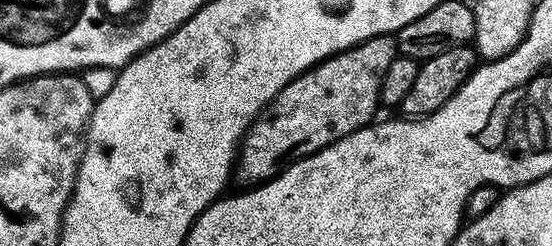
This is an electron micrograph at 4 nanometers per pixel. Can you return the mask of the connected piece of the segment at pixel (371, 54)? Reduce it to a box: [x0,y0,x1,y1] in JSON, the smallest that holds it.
[235,35,397,185]

